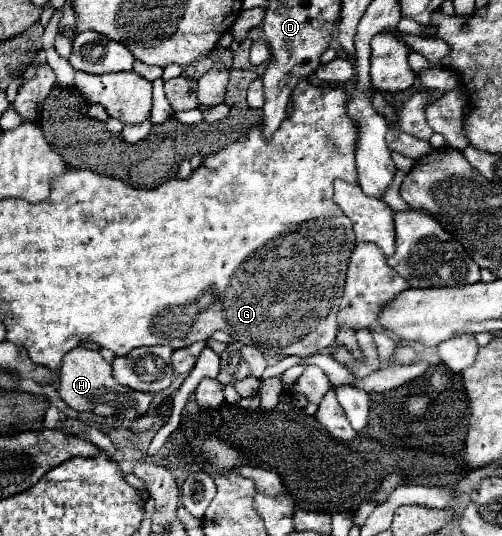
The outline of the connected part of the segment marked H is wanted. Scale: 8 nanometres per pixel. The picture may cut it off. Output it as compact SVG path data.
M77 346L65 354L61 362L59 394L71 408L79 412L95 412L101 416L123 414L129 420L143 416L149 410L149 404L153 400L153 394L147 394L147 392L143 394L143 392L135 392L131 388L121 386L113 378L109 362L105 362L97 350L89 350L85 346Z

